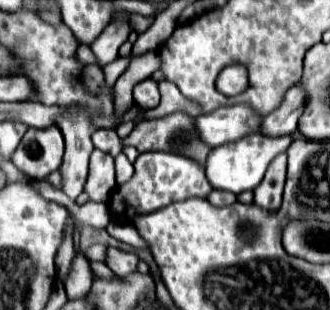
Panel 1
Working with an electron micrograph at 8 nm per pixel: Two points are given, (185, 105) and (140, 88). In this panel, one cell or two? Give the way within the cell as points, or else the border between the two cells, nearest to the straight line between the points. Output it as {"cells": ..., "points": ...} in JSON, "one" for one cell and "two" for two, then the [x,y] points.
{"cells":"two","points":[[141,111],[154,109],[155,107],[157,107],[157,105],[159,105],[160,91],[158,88],[158,83]]}

